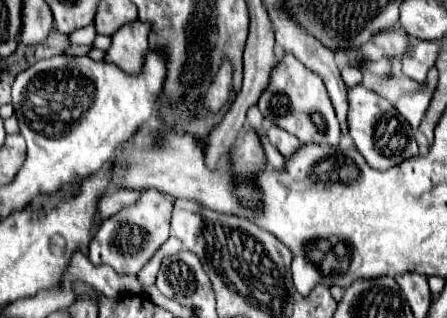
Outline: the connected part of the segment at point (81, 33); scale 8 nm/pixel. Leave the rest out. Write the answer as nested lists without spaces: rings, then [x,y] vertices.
[[[89,25],[89,27],[81,27],[77,31],[73,31],[71,35],[71,43],[73,45],[91,45],[97,37],[97,31],[95,31],[95,25]]]

